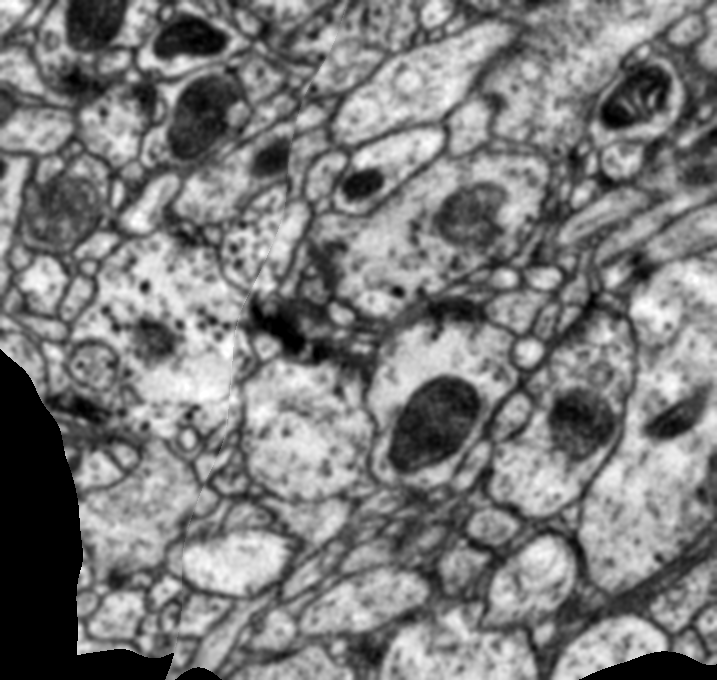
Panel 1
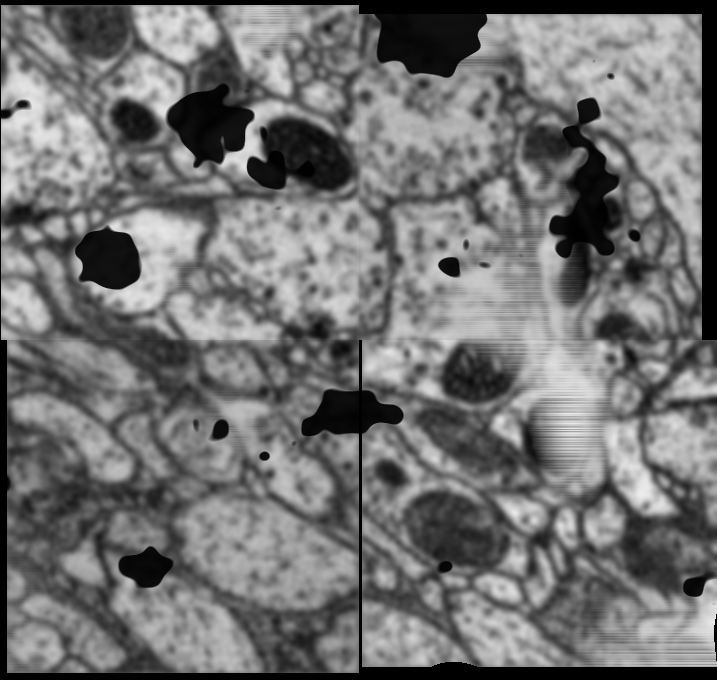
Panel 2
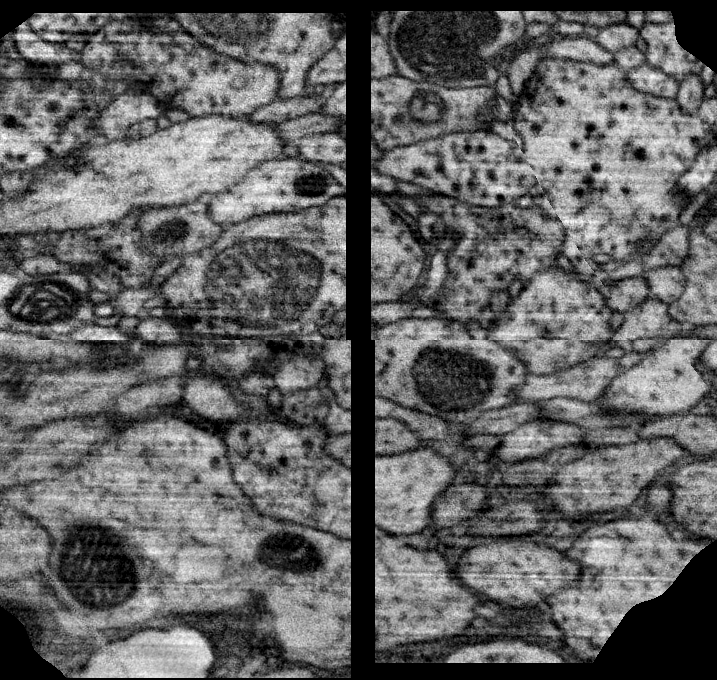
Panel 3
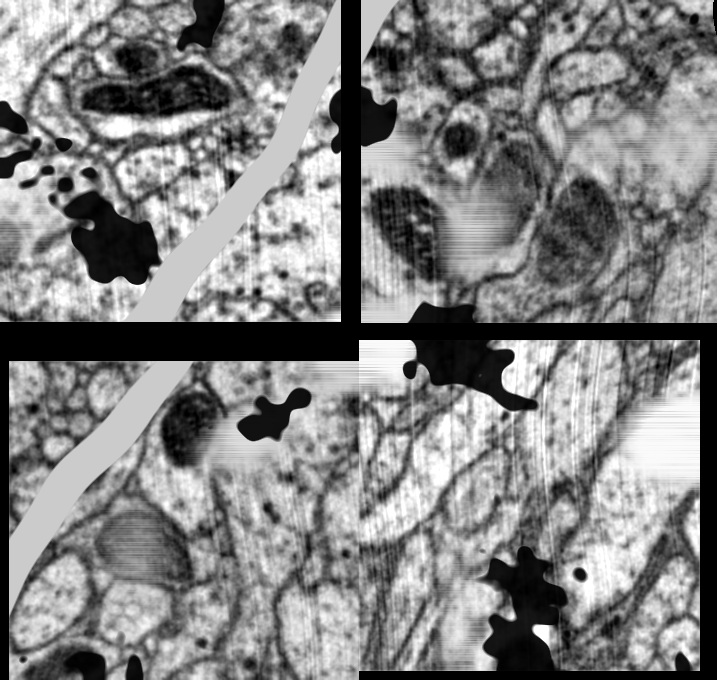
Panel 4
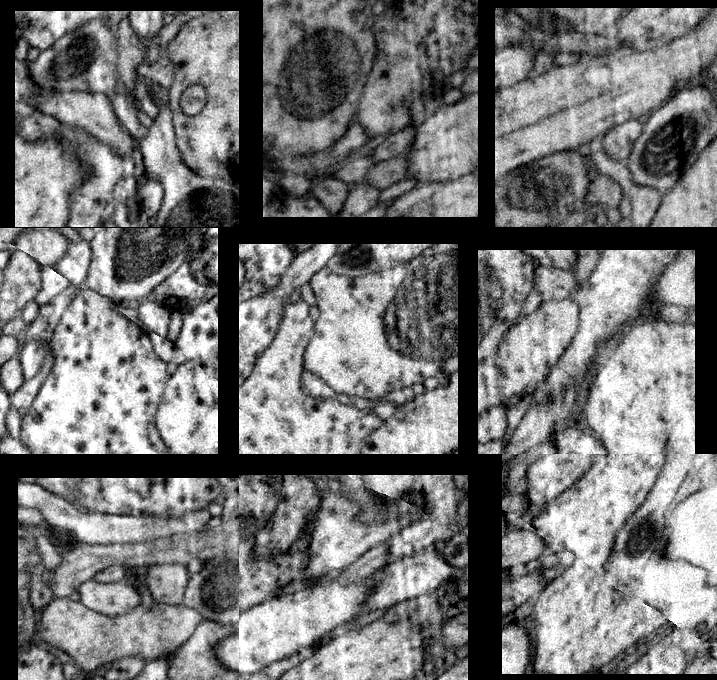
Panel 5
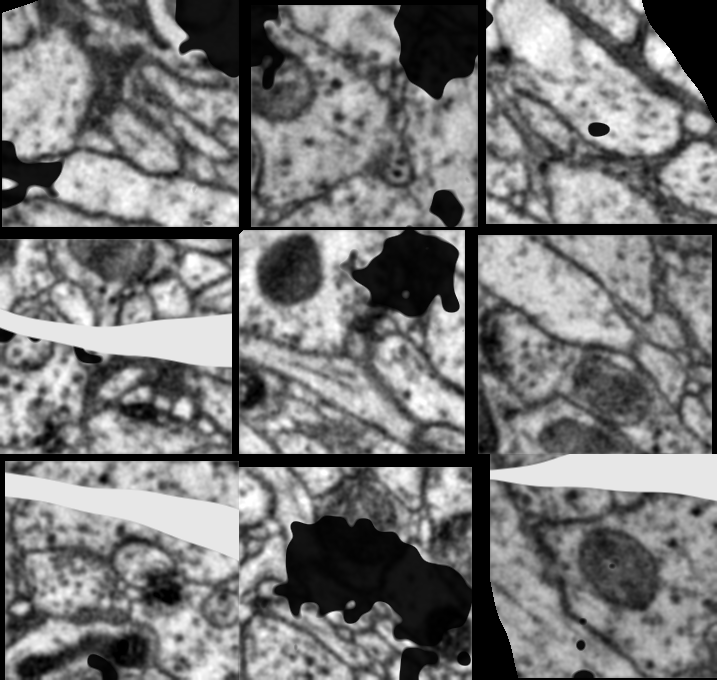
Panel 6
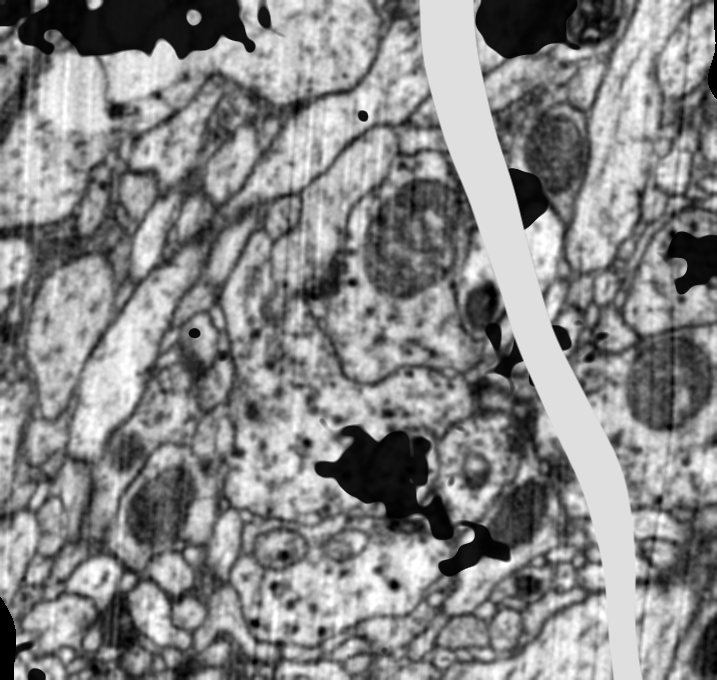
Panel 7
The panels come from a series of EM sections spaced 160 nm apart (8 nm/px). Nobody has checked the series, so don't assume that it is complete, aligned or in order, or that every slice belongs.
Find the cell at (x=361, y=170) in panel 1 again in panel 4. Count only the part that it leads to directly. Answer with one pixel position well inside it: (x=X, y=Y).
(x=183, y=437)

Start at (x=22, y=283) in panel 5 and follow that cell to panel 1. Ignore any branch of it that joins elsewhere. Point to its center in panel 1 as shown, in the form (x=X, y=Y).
(x=54, y=220)

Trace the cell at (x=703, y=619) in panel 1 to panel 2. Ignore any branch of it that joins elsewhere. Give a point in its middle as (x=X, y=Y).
(x=38, y=647)

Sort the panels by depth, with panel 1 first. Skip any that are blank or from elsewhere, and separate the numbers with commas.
1, 3, 5, 7, 6, 4, 2

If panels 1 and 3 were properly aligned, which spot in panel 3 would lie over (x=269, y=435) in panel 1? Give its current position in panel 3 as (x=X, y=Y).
(x=588, y=307)

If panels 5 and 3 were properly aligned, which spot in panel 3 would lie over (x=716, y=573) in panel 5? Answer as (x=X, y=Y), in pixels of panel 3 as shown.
(x=287, y=639)

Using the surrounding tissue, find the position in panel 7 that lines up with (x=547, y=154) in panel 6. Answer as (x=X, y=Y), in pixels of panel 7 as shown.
(x=107, y=208)

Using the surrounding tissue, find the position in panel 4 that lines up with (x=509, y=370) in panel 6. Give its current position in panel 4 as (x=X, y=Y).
(x=485, y=300)

